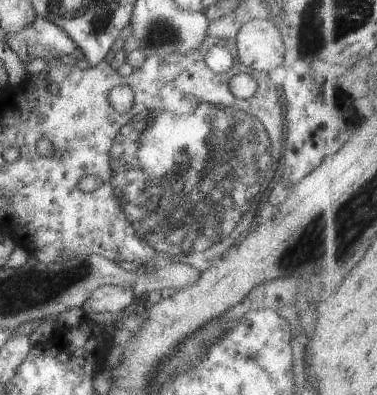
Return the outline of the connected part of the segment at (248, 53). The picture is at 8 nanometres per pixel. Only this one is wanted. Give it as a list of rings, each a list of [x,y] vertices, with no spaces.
[[[250,19],[238,27],[234,38],[238,60],[248,68],[269,72],[281,65],[283,42],[271,20]]]

